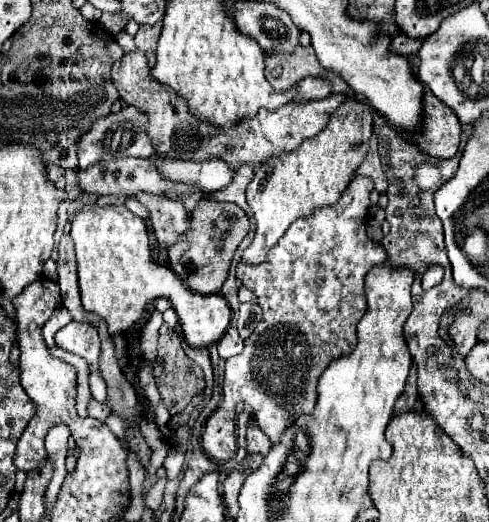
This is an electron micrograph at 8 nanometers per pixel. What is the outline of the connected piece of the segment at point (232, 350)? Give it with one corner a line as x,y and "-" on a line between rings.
230,326
226,330
226,334
222,336
222,340
218,342
218,354
220,354
220,358
226,360
230,356
236,356
242,350
242,346
244,346
244,340
240,338
238,330
234,326

